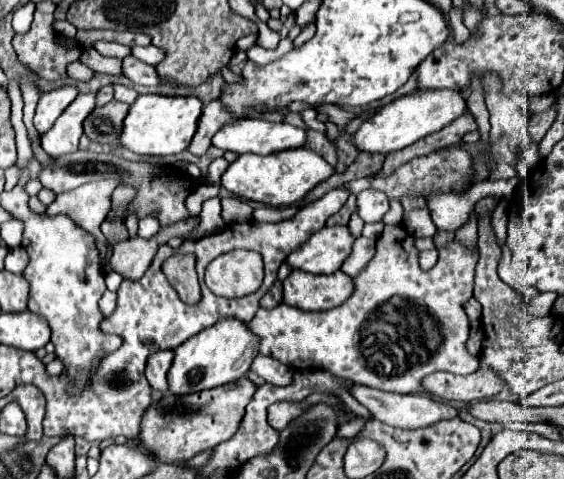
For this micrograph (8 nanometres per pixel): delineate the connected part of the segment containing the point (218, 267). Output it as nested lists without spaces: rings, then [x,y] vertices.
[[[237,249],[216,257],[205,270],[208,289],[222,297],[244,297],[260,289],[264,263],[260,253]]]

